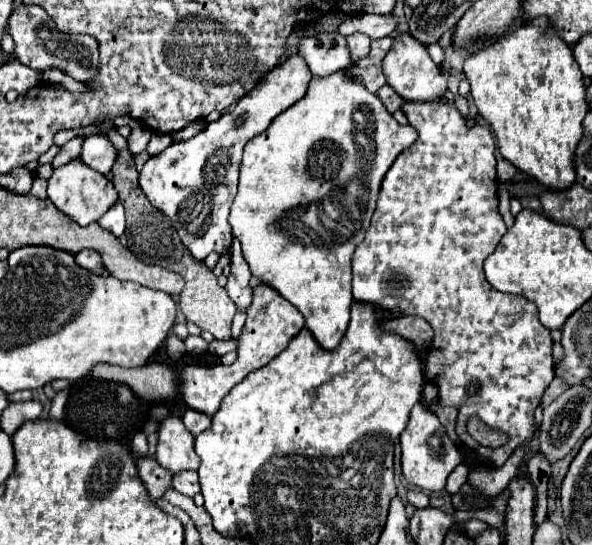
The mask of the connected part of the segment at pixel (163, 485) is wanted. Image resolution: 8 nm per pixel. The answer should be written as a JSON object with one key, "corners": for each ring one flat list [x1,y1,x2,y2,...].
{"corners":[[141,458,137,462,137,466,139,466,139,476,141,476,141,480,143,480,149,496,153,500,161,500,163,494,171,488,173,474,169,470,161,468,157,464,157,460,153,460,153,458]]}

